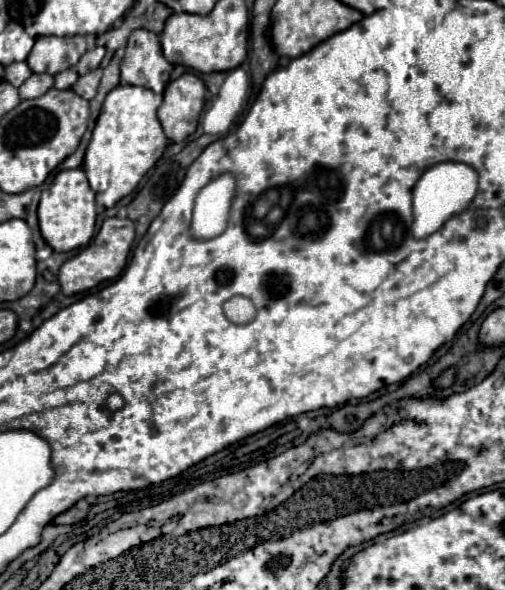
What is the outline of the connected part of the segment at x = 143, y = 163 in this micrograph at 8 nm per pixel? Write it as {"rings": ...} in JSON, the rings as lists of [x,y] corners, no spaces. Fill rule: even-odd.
{"rings":[[[119,84],[105,98],[83,162],[87,180],[97,196],[97,204],[113,208],[123,196],[137,188],[145,172],[163,156],[167,138],[157,120],[159,104],[161,98],[153,90],[127,84]]]}

